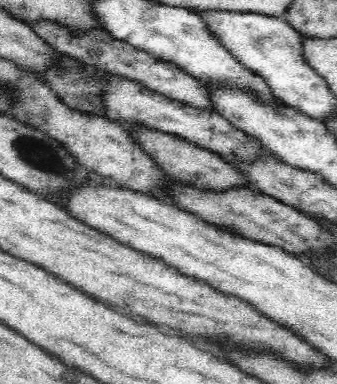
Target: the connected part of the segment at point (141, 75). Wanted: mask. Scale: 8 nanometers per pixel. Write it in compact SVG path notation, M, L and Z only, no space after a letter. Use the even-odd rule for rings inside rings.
M21 20L40 38L45 41L53 50L61 52L65 56L81 61L81 64L95 66L101 72L107 72L135 82L143 84L147 89L160 93L169 99L175 99L181 103L196 107L213 110L213 104L205 92L201 83L188 75L178 66L170 62L163 62L150 53L141 51L131 45L111 38L103 29L94 28L91 30L79 30L55 24L47 20Z

